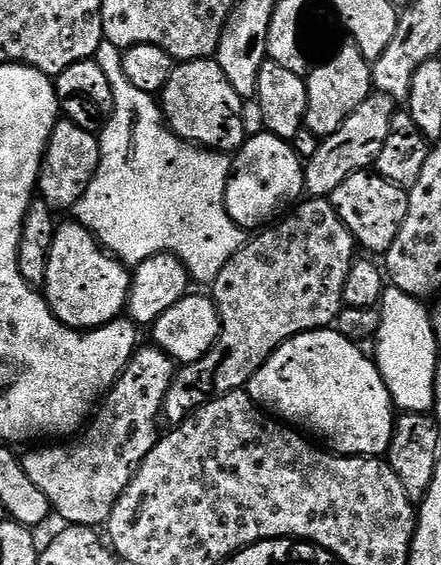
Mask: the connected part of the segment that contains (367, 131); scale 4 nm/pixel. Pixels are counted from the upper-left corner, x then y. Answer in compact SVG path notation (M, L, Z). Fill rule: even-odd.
M371 96L340 124L340 128L332 136L319 141L316 152L304 166L304 190L311 198L329 198L344 180L353 174L369 171L380 156L380 148L390 135L390 122L396 110L391 99Z

